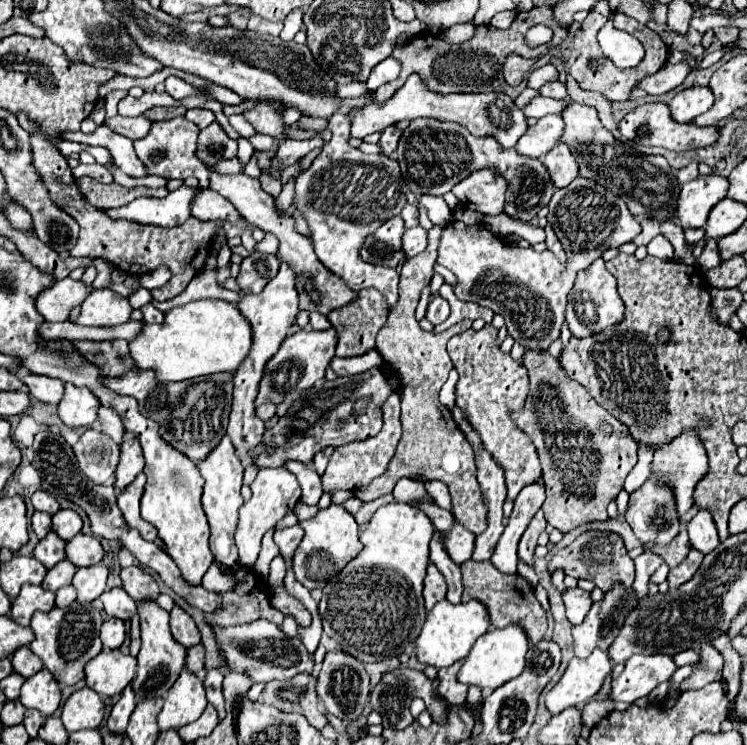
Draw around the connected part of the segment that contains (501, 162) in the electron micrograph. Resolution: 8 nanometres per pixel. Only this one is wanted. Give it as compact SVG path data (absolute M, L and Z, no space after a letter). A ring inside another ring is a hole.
M415 119L403 131L403 137L397 147L397 163L401 165L401 175L407 187L417 195L445 195L459 183L467 173L475 169L495 169L507 179L507 205L505 213L513 219L531 221L551 199L555 187L551 185L551 177L547 177L547 169L539 159L519 157L515 149L505 149L493 137L473 137L457 123L443 123L435 119Z

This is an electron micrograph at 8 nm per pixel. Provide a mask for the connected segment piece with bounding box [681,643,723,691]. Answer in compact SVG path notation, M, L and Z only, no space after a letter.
M709 643L701 645L699 661L693 665L691 675L681 683L681 691L701 689L713 681L721 681L721 669L723 669L721 653L715 651Z

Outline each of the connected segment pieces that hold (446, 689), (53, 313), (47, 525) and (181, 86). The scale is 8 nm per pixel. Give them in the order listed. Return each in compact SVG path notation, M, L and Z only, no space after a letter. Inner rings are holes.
M459 661L447 669L439 671L439 687L437 693L447 701L449 707L463 707L465 697L467 697L467 685L459 685L457 681L457 671L459 671Z
M65 277L41 291L35 299L35 307L45 321L67 321L73 307L81 305L89 295L89 287L83 281Z
M35 511L31 517L31 527L39 539L43 539L51 531L51 515L43 511Z
M167 77L167 79L165 79L165 91L167 91L171 97L175 97L175 99L185 99L185 97L189 97L189 95L197 95L197 93L199 93L195 87L191 87L189 83L181 81L179 77Z

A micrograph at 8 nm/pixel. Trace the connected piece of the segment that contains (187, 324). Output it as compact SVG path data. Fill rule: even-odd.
M201 299L201 301L191 301L183 307L173 307L165 313L161 325L145 323L143 329L137 333L137 337L129 341L129 357L133 359L135 369L139 371L151 369L159 383L185 381L185 379L221 373L221 371L233 373L241 365L249 349L251 349L251 327L247 325L247 319L239 313L239 309L233 303L219 301L219 299Z

